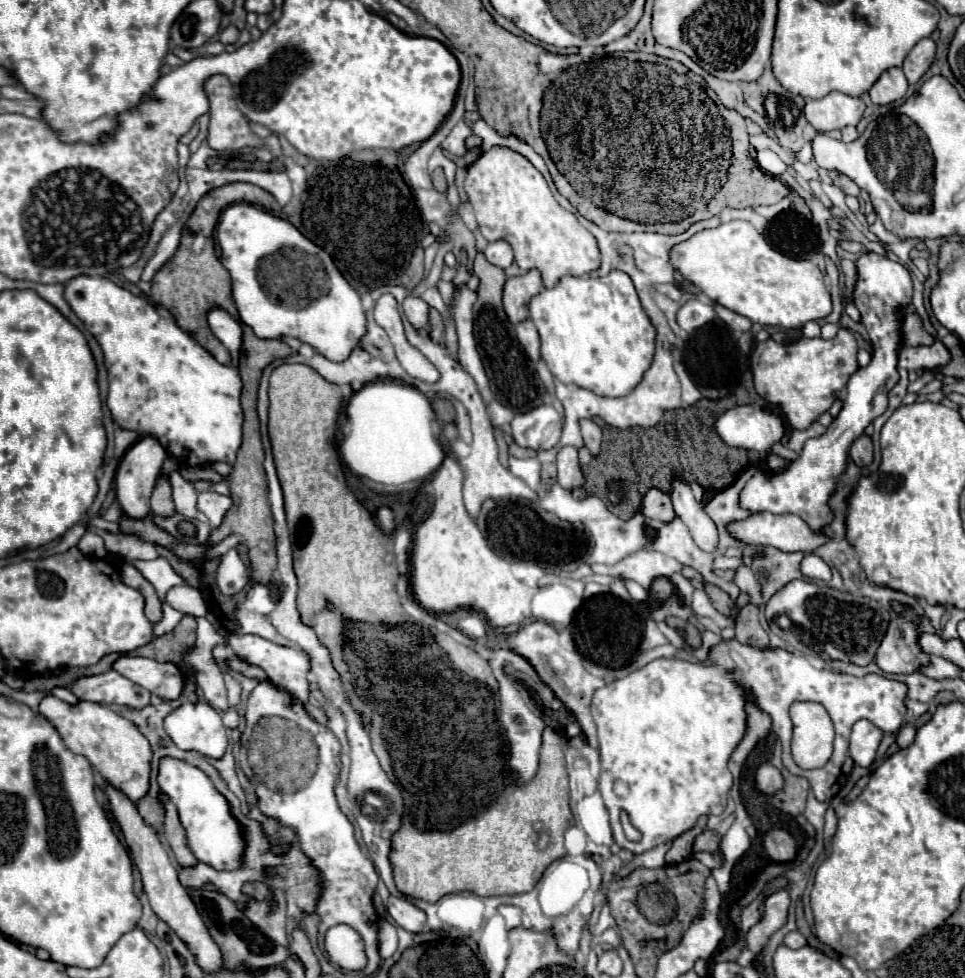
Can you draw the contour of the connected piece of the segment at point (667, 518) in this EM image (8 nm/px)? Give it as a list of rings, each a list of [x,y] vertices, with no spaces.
[[[649,488],[649,492],[643,496],[643,516],[651,520],[661,520],[661,522],[671,522],[675,518],[673,504],[669,494],[661,492],[659,488]]]

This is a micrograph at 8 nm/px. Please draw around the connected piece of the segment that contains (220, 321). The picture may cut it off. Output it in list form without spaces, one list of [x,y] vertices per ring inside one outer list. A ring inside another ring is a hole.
[[[75,276],[65,284],[65,300],[103,350],[109,378],[107,406],[121,428],[155,436],[167,452],[183,454],[181,460],[191,466],[217,460],[235,462],[243,424],[237,362],[243,330],[229,312],[223,308],[211,308],[207,312],[211,332],[233,356],[231,364],[223,366],[171,318],[161,318],[147,300],[107,278]]]

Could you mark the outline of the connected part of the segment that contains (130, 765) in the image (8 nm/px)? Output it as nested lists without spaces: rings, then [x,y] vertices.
[[[55,696],[43,698],[39,710],[57,728],[67,748],[75,754],[85,756],[91,766],[103,776],[103,780],[107,780],[115,790],[123,792],[131,802],[139,802],[141,798],[145,798],[149,790],[153,750],[149,746],[149,740],[145,740],[145,736],[131,720],[95,702],[83,700],[77,706],[71,706]]]

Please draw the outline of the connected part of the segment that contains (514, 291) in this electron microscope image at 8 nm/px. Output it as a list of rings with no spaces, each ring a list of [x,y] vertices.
[[[529,270],[521,276],[507,278],[503,286],[503,308],[511,324],[519,324],[529,316],[529,300],[541,290],[543,282],[537,270]]]

